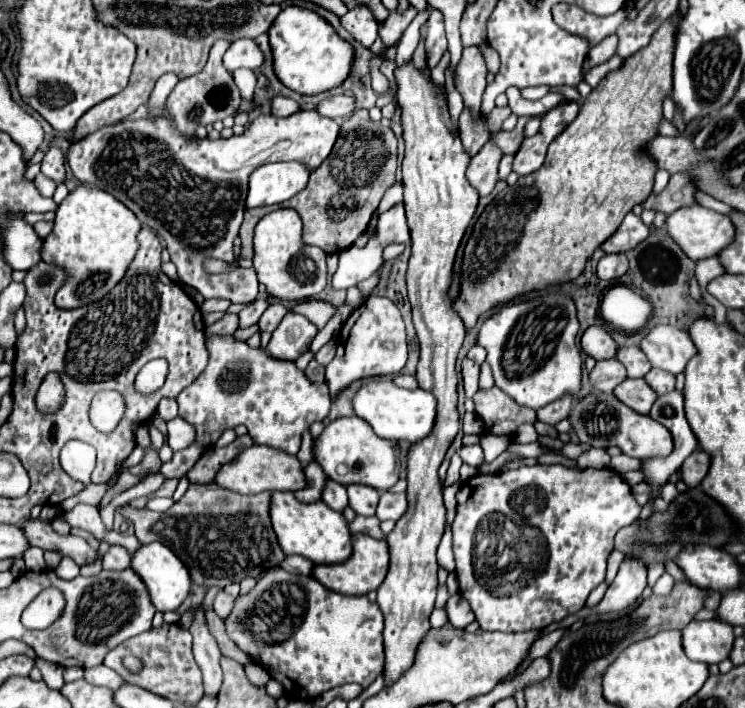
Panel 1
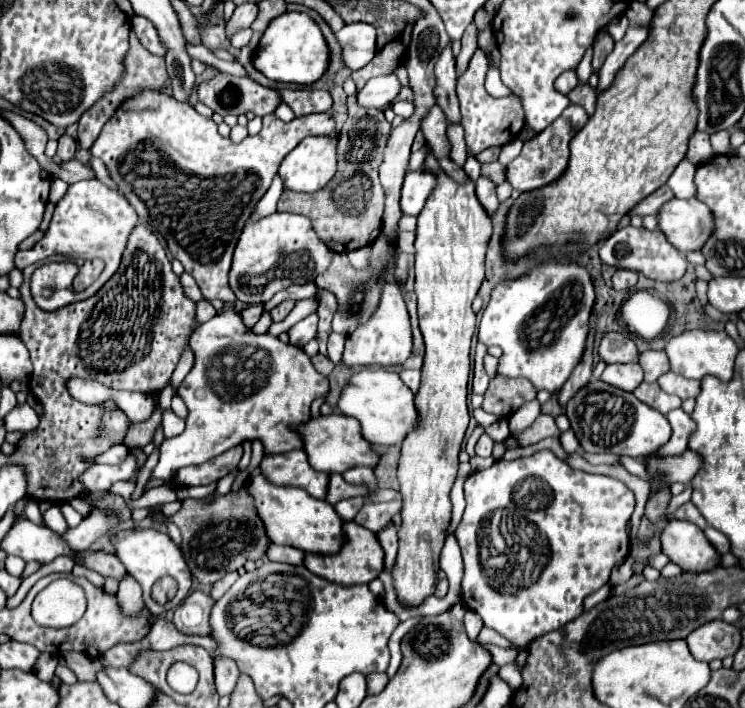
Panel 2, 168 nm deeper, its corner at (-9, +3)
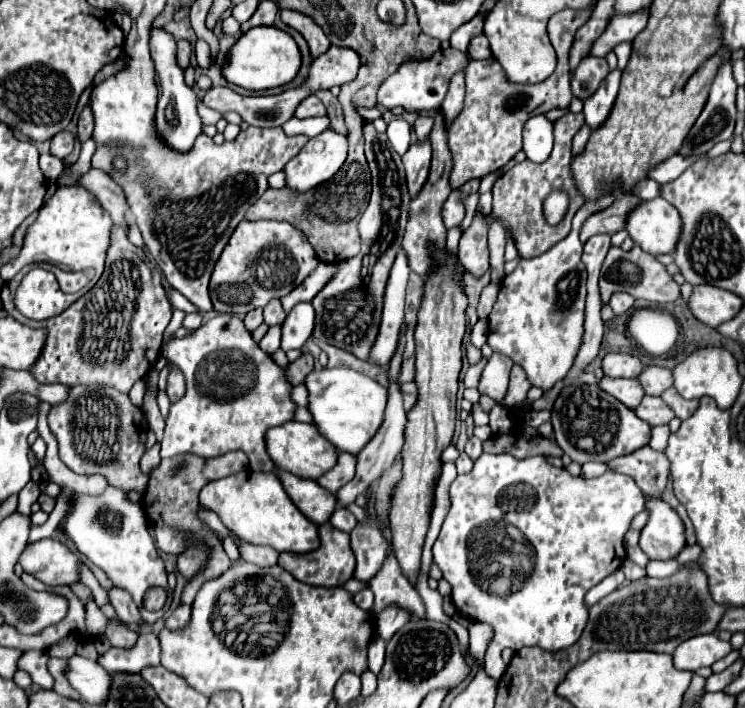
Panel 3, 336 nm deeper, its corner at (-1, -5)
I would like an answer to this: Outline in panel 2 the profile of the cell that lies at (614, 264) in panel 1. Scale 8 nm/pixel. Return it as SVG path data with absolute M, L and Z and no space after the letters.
M617 271L613 275L613 289L615 291L627 291L627 289L633 289L637 283L637 275L631 273L631 271Z

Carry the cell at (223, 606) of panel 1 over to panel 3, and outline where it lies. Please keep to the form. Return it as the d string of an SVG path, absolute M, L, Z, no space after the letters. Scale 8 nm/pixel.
M235 451L235 453L225 453L221 455L219 459L197 459L197 457L187 457L187 459L179 459L179 457L173 457L173 459L163 459L161 465L151 473L149 477L149 485L147 485L147 491L145 491L145 497L143 497L143 511L147 513L149 521L155 523L153 529L155 529L155 543L161 551L165 553L175 553L179 555L185 547L185 541L181 535L175 533L175 529L181 529L181 531L191 531L195 533L195 537L199 537L201 541L207 541L209 545L213 545L213 557L211 561L201 569L201 573L197 577L193 577L185 589L183 589L183 597L181 601L191 605L195 601L195 595L199 591L199 587L203 583L207 583L207 579L215 579L219 575L223 575L223 571L227 571L231 567L231 561L229 557L225 555L223 551L223 545L221 545L221 539L203 523L197 519L197 503L199 503L199 491L205 483L209 481L215 481L215 479L221 479L221 477L227 477L227 475L233 475L237 471L243 471L245 467L249 465L249 459L243 451Z

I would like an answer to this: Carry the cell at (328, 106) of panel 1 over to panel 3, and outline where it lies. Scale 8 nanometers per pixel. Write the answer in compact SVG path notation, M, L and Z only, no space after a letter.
M443 47L437 53L431 55L427 61L407 61L399 67L397 73L387 77L379 91L377 91L377 105L385 109L393 109L397 105L403 105L407 111L421 111L421 109L439 109L443 103L443 97L447 93L449 79L455 71L465 69L469 63L469 57L453 47Z

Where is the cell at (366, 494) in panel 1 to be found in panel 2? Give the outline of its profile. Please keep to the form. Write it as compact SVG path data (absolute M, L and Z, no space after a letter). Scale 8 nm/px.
M351 467L349 471L343 473L343 479L347 483L367 483L369 485L369 491L373 493L375 491L375 485L377 485L377 479L375 479L375 473L371 467Z

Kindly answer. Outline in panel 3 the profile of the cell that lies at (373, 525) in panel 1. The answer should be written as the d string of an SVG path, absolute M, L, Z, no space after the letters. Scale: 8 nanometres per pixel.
M393 553L387 555L379 575L375 575L375 579L371 579L369 587L375 593L373 613L379 613L383 607L395 603L395 605L411 611L413 617L425 619L423 601L421 601L419 593L415 591L415 587L403 577L401 567L397 563L397 557Z

